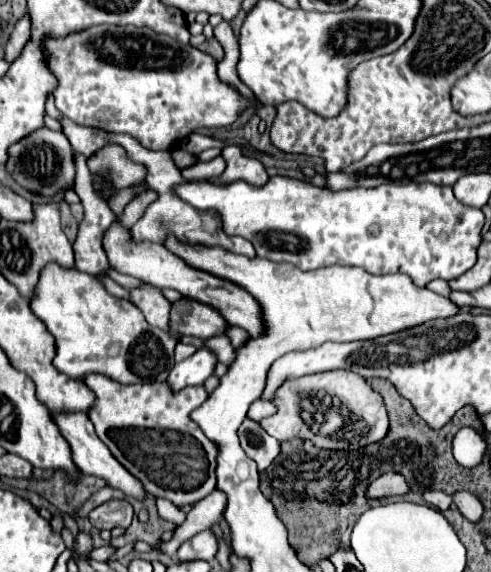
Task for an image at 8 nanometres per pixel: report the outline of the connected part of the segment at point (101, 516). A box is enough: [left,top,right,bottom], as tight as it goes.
[89,500,133,530]

